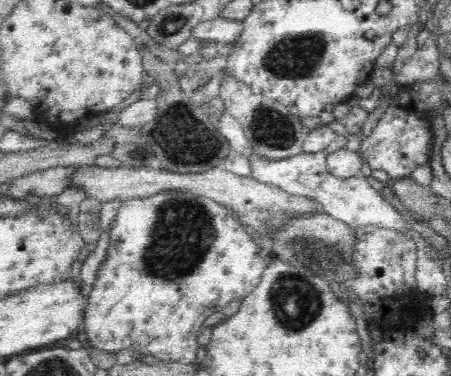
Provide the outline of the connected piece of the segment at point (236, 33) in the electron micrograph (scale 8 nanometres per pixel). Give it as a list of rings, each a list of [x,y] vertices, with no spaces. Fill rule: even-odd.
[[[220,16],[198,24],[193,31],[192,38],[232,45],[240,39],[242,34],[243,24],[241,20]]]

